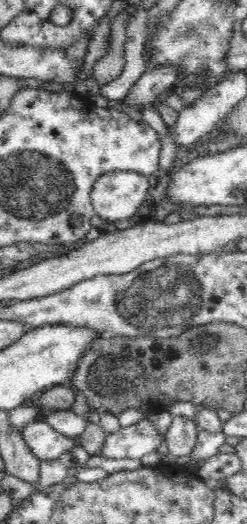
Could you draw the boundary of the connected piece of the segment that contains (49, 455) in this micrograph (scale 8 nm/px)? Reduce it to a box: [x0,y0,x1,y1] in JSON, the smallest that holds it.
[22,421,80,461]

